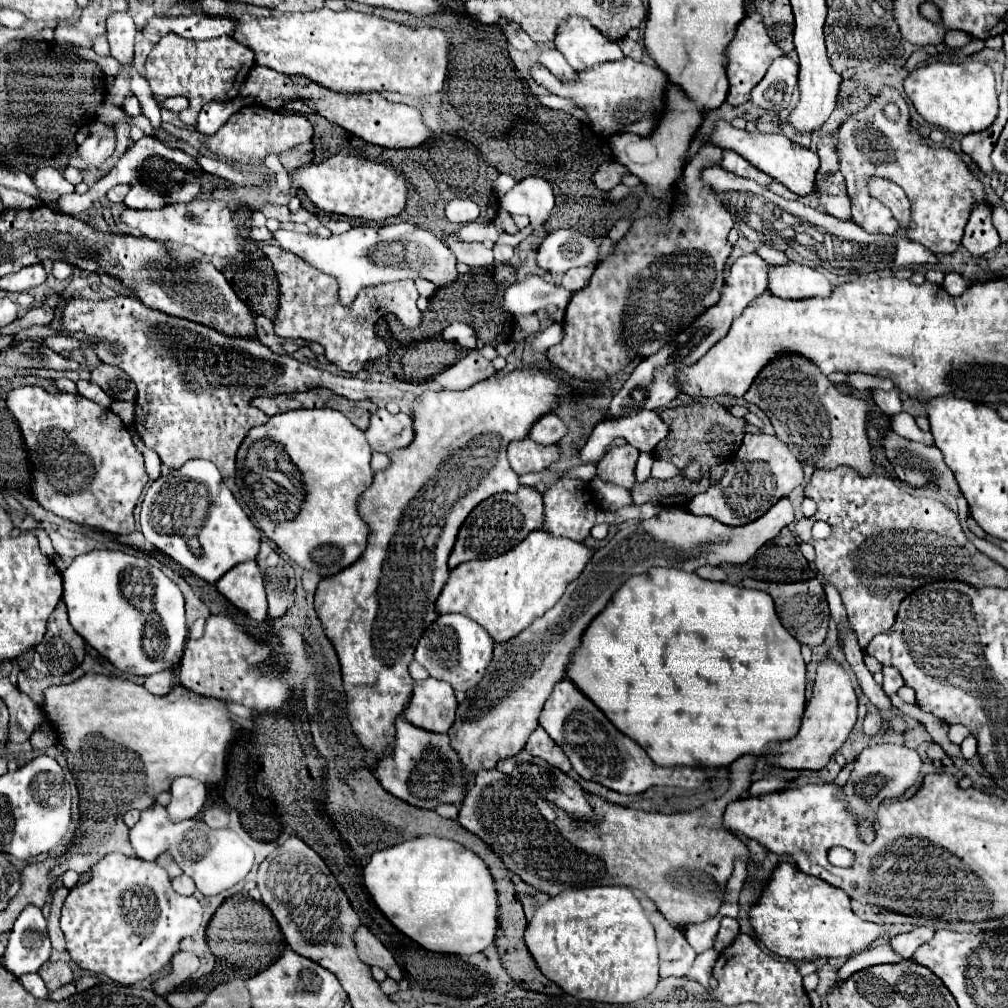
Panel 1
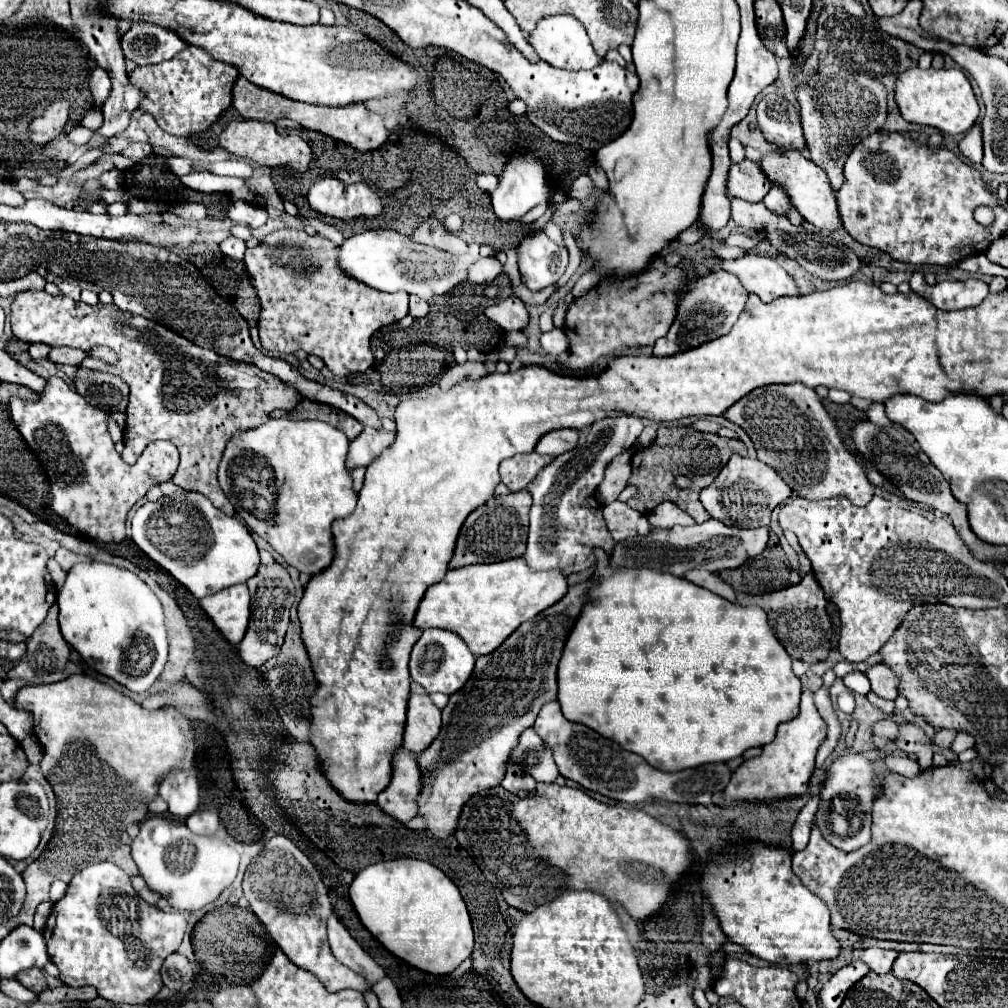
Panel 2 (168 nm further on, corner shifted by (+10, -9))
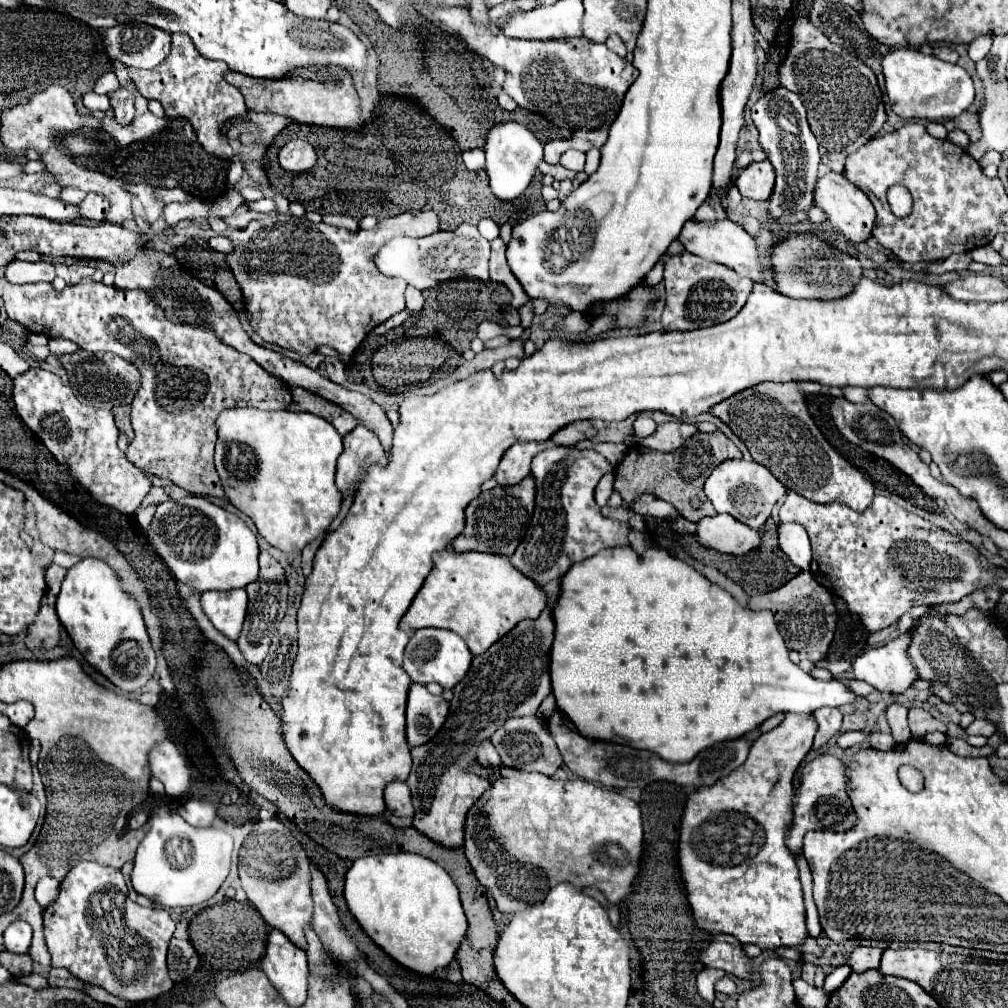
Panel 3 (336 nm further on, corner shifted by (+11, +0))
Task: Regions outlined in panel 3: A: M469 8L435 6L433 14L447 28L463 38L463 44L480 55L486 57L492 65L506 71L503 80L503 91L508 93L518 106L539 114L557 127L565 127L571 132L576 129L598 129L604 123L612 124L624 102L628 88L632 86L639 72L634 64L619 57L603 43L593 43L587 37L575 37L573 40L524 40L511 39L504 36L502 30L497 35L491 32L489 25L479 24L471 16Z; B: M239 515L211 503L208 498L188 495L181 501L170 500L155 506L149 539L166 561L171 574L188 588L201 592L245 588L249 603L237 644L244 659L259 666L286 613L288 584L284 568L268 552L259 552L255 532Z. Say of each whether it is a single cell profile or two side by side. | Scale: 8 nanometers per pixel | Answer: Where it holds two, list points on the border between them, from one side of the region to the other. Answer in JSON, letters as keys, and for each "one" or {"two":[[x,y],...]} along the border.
{"A":"one","B":{"two":[[259,552],[258,575],[255,580],[244,587]]}}

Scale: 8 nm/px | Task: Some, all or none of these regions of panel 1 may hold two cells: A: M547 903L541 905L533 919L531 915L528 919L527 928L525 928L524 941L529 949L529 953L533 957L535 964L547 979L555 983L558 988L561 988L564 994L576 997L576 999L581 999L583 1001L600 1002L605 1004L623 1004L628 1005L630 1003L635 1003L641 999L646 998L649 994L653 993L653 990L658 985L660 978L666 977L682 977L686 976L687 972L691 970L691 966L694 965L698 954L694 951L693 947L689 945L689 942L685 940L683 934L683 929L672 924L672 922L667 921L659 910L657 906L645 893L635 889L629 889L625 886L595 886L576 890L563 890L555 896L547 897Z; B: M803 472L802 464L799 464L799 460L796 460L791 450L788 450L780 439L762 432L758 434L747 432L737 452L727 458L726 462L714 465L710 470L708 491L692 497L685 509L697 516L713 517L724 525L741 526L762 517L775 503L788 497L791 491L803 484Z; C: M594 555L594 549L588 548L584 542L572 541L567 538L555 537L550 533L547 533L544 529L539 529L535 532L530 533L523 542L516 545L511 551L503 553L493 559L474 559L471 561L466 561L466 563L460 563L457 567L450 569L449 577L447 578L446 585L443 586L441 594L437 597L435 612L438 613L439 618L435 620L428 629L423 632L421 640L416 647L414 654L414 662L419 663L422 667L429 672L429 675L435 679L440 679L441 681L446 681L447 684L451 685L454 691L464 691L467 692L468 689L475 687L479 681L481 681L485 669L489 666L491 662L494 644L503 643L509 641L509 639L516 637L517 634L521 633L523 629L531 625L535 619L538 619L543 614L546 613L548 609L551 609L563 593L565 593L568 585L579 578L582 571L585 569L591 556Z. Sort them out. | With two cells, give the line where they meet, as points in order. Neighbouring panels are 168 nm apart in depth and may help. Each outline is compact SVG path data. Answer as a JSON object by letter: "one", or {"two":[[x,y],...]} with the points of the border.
{"A":{"two":[[633,890],[632,893],[638,900],[654,930],[660,977]]},"B":"one","C":{"two":[[439,615],[456,612],[469,616],[494,643]]}}

